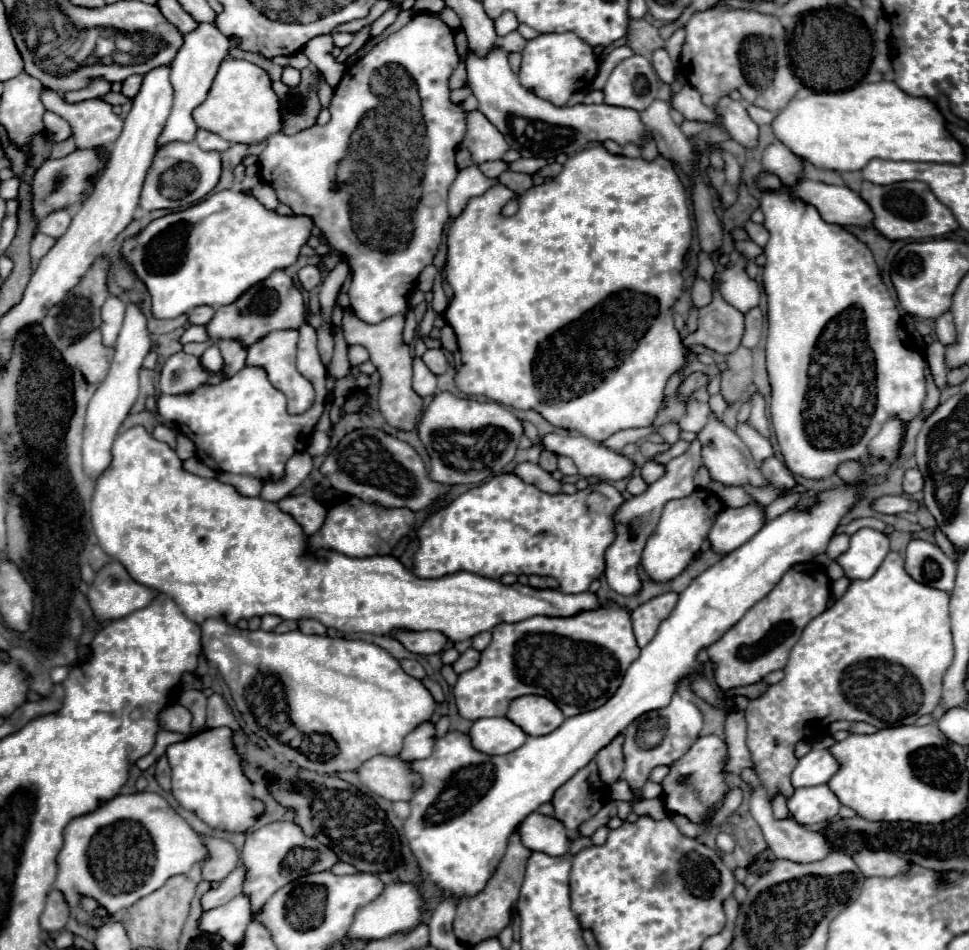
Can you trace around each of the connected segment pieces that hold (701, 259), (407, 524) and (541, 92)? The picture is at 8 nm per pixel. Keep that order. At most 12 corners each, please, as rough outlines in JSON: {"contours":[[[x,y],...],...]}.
{"contours":[[[706,252],[698,254],[697,274],[709,284],[714,281],[713,258]],[[356,498],[328,510],[308,548],[390,554],[414,512]],[[540,34],[522,50],[520,84],[564,106],[598,72],[576,34]]]}

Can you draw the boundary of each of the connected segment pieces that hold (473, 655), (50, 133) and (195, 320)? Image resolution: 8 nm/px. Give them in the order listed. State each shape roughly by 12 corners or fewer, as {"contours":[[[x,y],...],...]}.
{"contours":[[[468,648],[456,662],[454,672],[462,674],[478,666],[480,652]],[[46,112],[44,132],[52,144],[72,136],[68,122]],[[198,306],[190,312],[190,324],[208,324],[212,306]]]}

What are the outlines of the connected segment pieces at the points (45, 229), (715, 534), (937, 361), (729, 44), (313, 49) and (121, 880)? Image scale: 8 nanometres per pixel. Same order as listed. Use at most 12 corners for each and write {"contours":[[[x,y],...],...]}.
{"contours":[[[68,210],[38,222],[38,232],[60,238],[70,226]],[[760,504],[724,508],[708,538],[728,554],[766,522]],[[928,345],[926,359],[934,382],[946,382],[945,346]],[[714,6],[678,62],[706,106],[782,110],[802,82],[778,16]],[[316,36],[302,52],[334,88],[344,64],[332,56],[332,36]],[[154,792],[118,794],[64,830],[52,888],[110,914],[206,860]]]}

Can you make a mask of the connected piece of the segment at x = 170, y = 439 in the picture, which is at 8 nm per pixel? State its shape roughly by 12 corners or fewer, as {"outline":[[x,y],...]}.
{"outline":[[158,424],[152,436],[176,448],[178,430]]}

